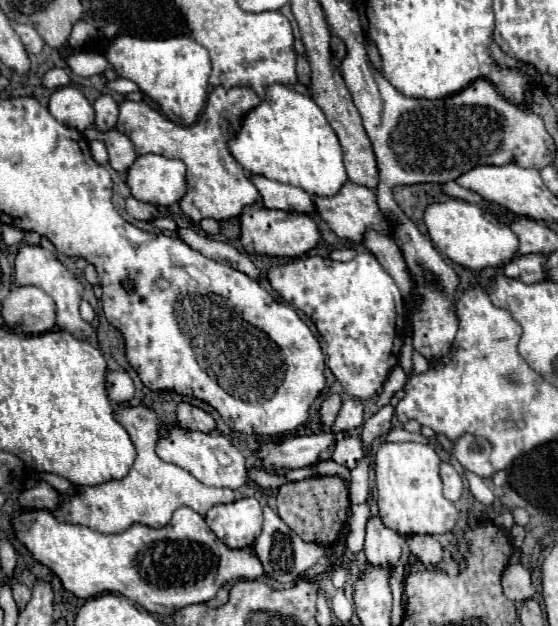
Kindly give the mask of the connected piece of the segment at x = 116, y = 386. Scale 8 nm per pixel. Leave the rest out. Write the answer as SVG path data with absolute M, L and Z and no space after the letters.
M108 372L106 374L106 392L110 396L110 402L122 404L128 402L134 396L134 384L126 372Z

